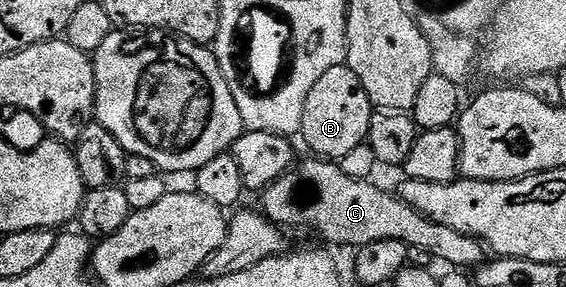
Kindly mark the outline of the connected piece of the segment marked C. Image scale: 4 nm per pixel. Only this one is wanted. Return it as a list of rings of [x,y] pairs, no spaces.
[[[300,160],[284,177],[277,179],[277,183],[273,183],[268,189],[263,190],[261,212],[273,224],[286,227],[288,230],[290,230],[289,228],[308,229],[309,232],[316,233],[321,240],[328,241],[331,245],[362,247],[369,243],[393,239],[405,243],[407,246],[417,247],[420,251],[429,251],[429,255],[436,262],[444,261],[447,267],[454,267],[459,271],[467,271],[472,267],[484,264],[485,246],[476,237],[461,235],[461,231],[453,231],[453,227],[441,227],[441,223],[433,223],[427,217],[419,214],[413,207],[409,207],[409,203],[405,203],[402,196],[395,194],[394,197],[393,194],[378,189],[371,181],[349,179],[349,175],[345,175],[345,171],[341,171],[341,167],[334,160],[310,160]]]

